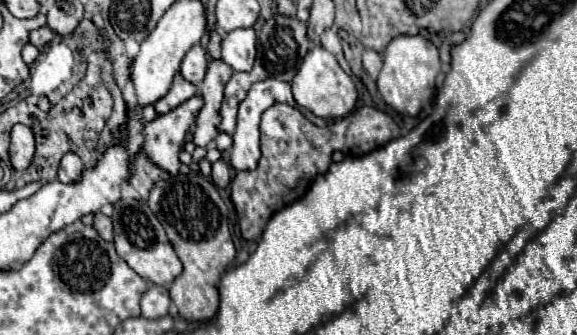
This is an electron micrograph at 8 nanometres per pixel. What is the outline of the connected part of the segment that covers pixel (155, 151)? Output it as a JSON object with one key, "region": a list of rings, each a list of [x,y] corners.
{"region":[[[202,96],[182,102],[178,108],[158,116],[152,122],[146,122],[142,128],[142,154],[146,154],[152,164],[166,170],[170,176],[180,172],[182,162],[178,160],[178,154],[182,152],[188,128],[198,116],[198,108],[202,108]]]}

